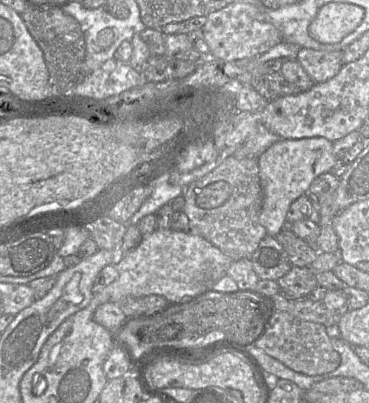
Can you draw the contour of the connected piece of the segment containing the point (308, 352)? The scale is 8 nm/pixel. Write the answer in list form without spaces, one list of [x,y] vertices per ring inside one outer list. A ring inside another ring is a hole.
[[[274,311],[264,334],[252,344],[291,370],[308,376],[328,374],[341,363],[323,324],[302,320],[286,311]]]

